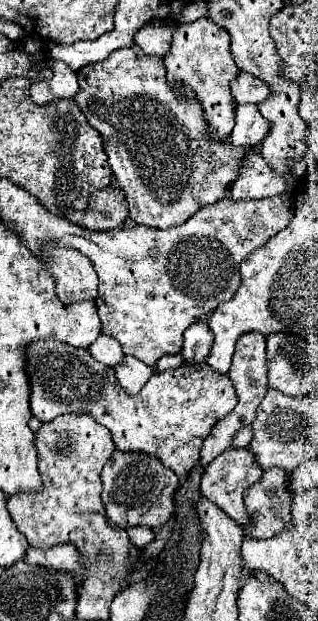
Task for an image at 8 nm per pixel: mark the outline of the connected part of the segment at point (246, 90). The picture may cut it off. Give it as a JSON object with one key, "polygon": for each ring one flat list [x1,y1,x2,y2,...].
{"polygon":[[239,73,239,77,235,81,231,81,231,93,235,97,237,103,261,103,271,95,271,89,265,81,261,81,255,75,249,73]]}

